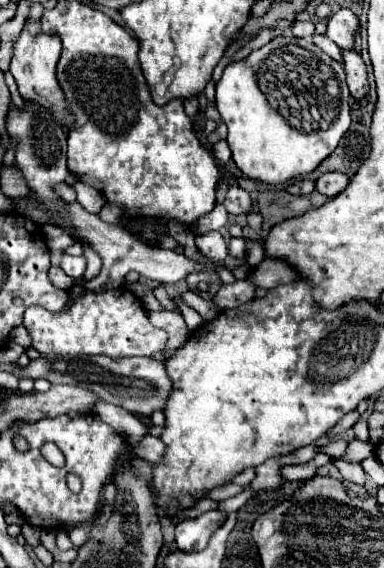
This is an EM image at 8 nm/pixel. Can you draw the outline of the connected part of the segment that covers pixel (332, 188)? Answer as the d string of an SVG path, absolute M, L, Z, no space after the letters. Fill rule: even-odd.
M328 172L316 180L316 190L324 196L330 196L330 198L334 198L346 186L348 186L348 176L342 172Z

